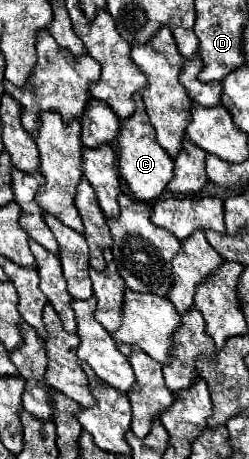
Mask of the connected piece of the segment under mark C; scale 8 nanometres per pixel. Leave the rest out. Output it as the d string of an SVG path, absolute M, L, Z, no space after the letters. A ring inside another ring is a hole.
M141 93L135 95L135 115L131 119L123 119L123 129L117 139L117 151L119 151L119 171L123 179L127 181L129 189L133 191L135 199L141 203L155 203L163 197L167 183L173 179L173 159L163 151L163 147L155 139L155 129L147 117L145 103Z

